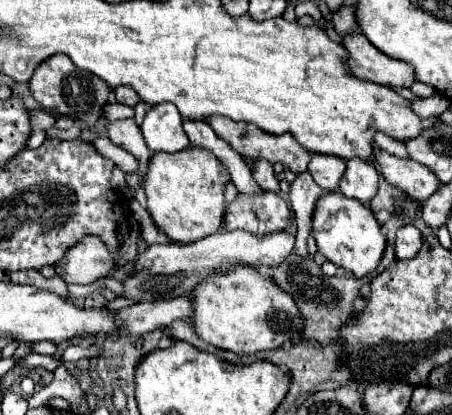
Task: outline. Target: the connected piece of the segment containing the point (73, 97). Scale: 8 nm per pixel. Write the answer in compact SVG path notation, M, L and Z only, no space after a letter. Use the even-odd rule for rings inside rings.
M59 53L49 57L45 63L39 63L39 67L35 69L29 81L29 91L45 111L51 111L53 115L67 115L73 119L79 117L81 121L95 125L97 119L101 117L103 105L107 103L109 87L97 75L73 67L73 61L67 55Z

